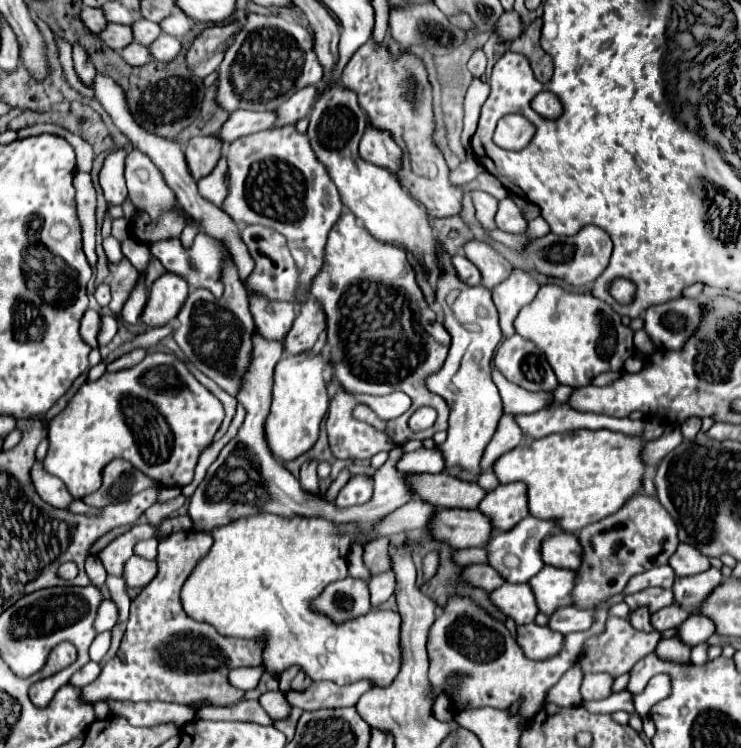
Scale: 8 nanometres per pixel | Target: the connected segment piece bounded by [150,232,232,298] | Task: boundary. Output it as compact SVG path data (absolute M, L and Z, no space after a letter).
M198 232L190 248L184 248L178 238L168 238L164 242L152 244L150 252L164 264L164 268L168 272L174 272L174 274L186 278L192 288L206 288L212 294L216 294L216 298L220 298L224 294L222 270L224 270L224 264L232 262L232 254L228 252L228 248L222 240L218 240L214 236L208 236L206 232Z

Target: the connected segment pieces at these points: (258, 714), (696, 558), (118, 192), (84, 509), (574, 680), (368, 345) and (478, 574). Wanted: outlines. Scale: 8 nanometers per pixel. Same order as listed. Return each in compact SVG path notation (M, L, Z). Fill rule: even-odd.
M240 700L230 706L208 706L198 710L198 720L214 722L256 722L262 726L274 726L274 720L260 706L258 700Z
M680 544L676 554L670 558L670 566L674 568L676 576L694 576L706 572L710 568L710 560L700 554L694 546Z
M118 148L116 152L108 154L102 170L100 170L100 186L104 190L106 202L112 204L122 204L126 198L126 182L124 182L124 162L126 162L128 152L124 148Z
M81 499L74 500L74 502L70 504L70 511L77 514L89 514L90 516L96 516L100 513L98 508L86 505Z
M574 664L574 666L560 678L560 682L548 692L546 702L554 702L554 704L558 704L558 706L580 706L580 704L582 704L580 684L582 684L580 666Z
M348 212L338 218L338 222L332 226L326 246L324 246L324 266L320 274L314 278L310 286L310 294L324 306L324 312L328 312L328 346L330 346L330 362L334 366L336 378L342 382L342 386L348 392L356 394L390 394L390 392L404 392L412 398L412 406L406 414L402 414L398 420L380 420L374 414L366 414L366 424L372 424L380 432L388 434L396 446L404 446L408 440L426 440L432 438L434 432L448 428L448 406L444 398L436 396L426 388L426 378L440 370L440 364L444 364L450 348L450 334L440 324L436 312L428 306L424 300L416 278L414 268L410 266L406 252L396 246L382 240L376 240L366 228L360 228L358 220ZM420 406L432 406L438 412L438 420L430 430L424 432L412 432L408 428L408 418L414 410Z
M472 564L472 566L466 566L464 572L462 572L462 578L468 580L470 584L474 584L474 586L486 588L488 592L496 590L498 586L502 586L502 584L506 582L492 566L486 566L486 564Z

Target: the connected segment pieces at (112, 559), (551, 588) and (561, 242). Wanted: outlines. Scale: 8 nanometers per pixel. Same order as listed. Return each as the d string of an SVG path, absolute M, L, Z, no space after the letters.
M136 524L132 530L128 530L126 534L118 536L112 544L108 544L98 558L102 560L104 568L108 574L122 578L124 574L124 564L126 560L134 554L134 546L140 540L148 540L148 538L160 538L160 530L158 526L150 526L150 524Z
M544 566L544 570L540 570L540 574L536 574L536 578L532 578L528 584L536 594L540 610L552 616L562 606L574 606L572 590L576 582L578 582L578 570Z
M584 226L574 236L556 236L546 234L540 240L534 240L528 250L524 250L524 260L532 264L536 270L558 276L572 286L590 286L606 268L612 256L612 240L610 236L598 226Z

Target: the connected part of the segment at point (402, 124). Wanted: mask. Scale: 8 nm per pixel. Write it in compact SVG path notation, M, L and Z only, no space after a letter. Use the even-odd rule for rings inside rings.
M370 38L364 46L356 50L352 60L346 64L342 72L342 84L356 90L360 106L366 110L368 120L380 128L390 130L396 138L402 138L406 144L406 152L412 162L412 176L406 182L410 194L426 206L428 214L434 218L454 216L462 210L462 198L466 192L480 188L478 184L456 186L450 182L450 168L444 160L440 146L434 142L434 104L432 104L432 86L428 80L428 72L424 62L406 50L398 50L392 54L386 42L374 42Z

